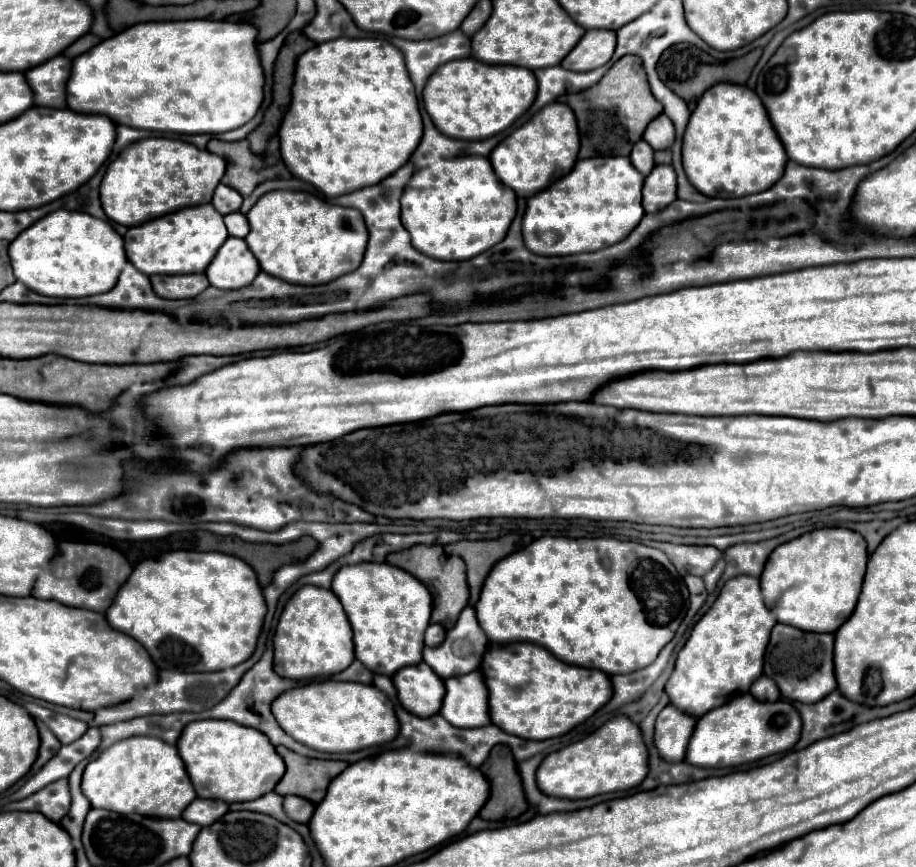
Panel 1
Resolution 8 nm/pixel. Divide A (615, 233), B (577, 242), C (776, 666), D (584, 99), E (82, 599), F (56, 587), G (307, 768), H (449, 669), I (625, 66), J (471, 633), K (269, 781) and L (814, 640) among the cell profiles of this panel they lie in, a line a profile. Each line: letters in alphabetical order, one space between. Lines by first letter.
A B
C L
D I
E F
G
H J
K

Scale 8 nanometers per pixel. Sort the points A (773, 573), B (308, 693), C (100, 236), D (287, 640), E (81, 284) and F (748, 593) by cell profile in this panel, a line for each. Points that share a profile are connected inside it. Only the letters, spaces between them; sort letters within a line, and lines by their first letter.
A
B
C E
D
F

